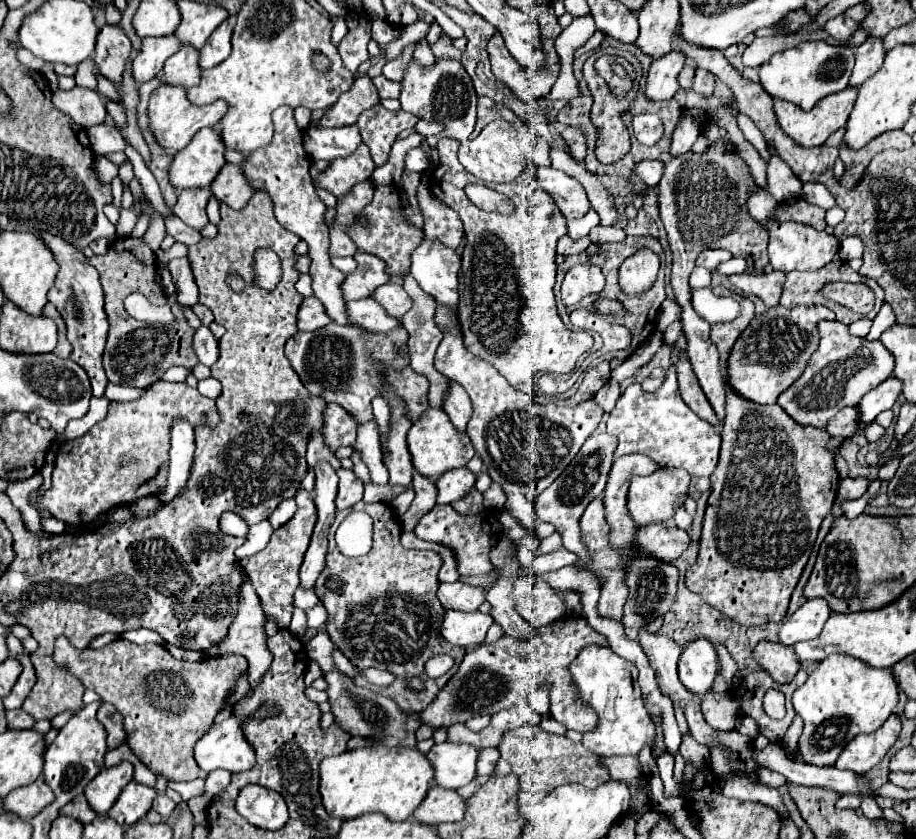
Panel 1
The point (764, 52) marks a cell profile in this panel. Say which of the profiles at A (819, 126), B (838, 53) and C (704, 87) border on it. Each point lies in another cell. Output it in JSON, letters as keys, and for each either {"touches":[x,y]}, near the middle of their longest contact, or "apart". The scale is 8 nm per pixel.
{"A":"apart","B":{"touches":[799,44]},"C":"apart"}

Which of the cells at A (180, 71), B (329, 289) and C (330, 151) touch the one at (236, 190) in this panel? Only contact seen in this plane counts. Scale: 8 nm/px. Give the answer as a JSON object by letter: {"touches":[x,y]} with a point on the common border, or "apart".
{"A":"apart","B":{"touches":[246,179]},"C":"apart"}

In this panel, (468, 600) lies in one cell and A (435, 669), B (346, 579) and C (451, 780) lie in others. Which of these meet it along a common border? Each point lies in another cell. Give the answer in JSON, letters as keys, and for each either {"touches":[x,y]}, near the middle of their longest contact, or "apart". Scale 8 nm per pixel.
{"A":"apart","B":{"touches":[438,598]},"C":"apart"}

